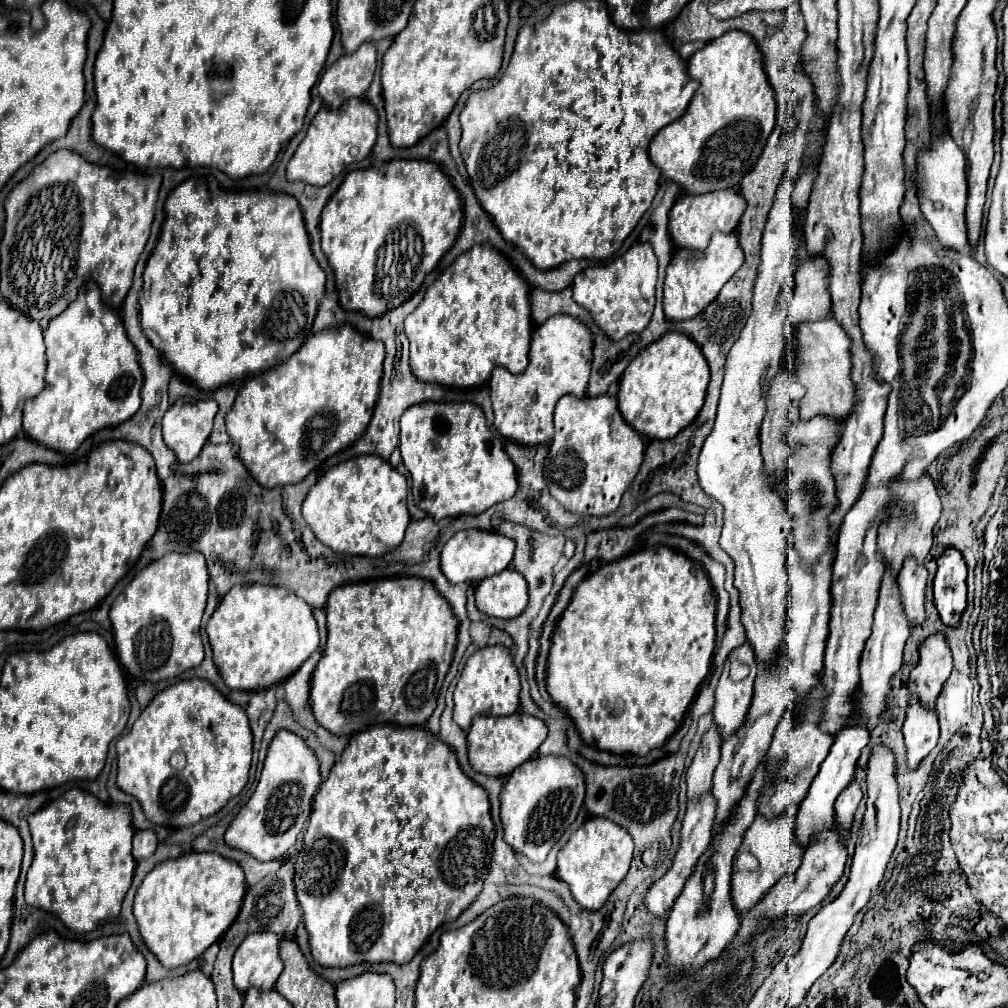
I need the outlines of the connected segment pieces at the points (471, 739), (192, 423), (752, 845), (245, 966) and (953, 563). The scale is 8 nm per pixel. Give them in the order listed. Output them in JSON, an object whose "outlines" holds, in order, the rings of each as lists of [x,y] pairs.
{"outlines":[[[[516,712],[510,716],[476,716],[468,730],[468,758],[470,766],[476,772],[488,776],[508,776],[522,762],[530,760],[538,746],[546,740],[548,728],[542,720],[528,716],[524,712]]],[[[180,398],[168,408],[162,420],[162,434],[168,448],[174,450],[180,462],[192,462],[212,432],[212,420],[218,412],[214,400]]],[[[782,812],[776,818],[756,816],[752,826],[744,834],[744,842],[738,852],[746,852],[746,850],[758,858],[758,868],[752,872],[734,870],[734,874],[732,874],[732,900],[734,900],[734,906],[738,912],[746,912],[746,910],[754,908],[760,902],[760,898],[766,894],[768,888],[772,888],[790,870],[794,872],[798,868],[798,864],[802,862],[802,852],[804,852],[804,848],[798,844],[796,836],[794,836],[794,818],[788,816],[786,812]]],[[[256,932],[244,938],[234,954],[234,986],[240,992],[248,988],[272,990],[280,972],[282,960],[278,956],[280,936],[274,932]]],[[[946,548],[938,558],[934,604],[948,626],[956,626],[966,608],[966,562],[956,548]]]]}

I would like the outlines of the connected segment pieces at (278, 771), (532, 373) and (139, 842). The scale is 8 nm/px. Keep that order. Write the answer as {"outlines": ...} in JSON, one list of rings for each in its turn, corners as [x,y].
{"outlines":[[[[280,730],[268,748],[256,792],[226,830],[226,844],[262,862],[282,858],[288,848],[294,846],[304,822],[308,820],[312,796],[318,790],[320,782],[322,780],[314,752],[300,736],[288,730]]],[[[554,314],[544,324],[536,326],[532,332],[530,342],[530,364],[522,374],[512,374],[506,368],[494,368],[490,378],[490,396],[492,396],[492,408],[494,408],[494,428],[508,440],[514,440],[522,446],[534,446],[534,444],[550,444],[554,436],[554,424],[552,424],[552,412],[556,402],[564,394],[574,394],[576,398],[586,396],[588,376],[590,376],[590,364],[592,364],[592,334],[590,330],[580,324],[580,320],[566,316],[566,314]]],[[[142,830],[142,832],[136,832],[134,834],[134,846],[132,846],[132,856],[134,860],[142,860],[142,858],[148,858],[154,854],[158,846],[158,838],[152,830]]]]}

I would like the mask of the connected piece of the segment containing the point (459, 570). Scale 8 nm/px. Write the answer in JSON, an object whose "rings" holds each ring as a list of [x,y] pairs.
{"rings":[[[462,530],[456,532],[454,538],[450,538],[442,552],[440,552],[440,570],[450,580],[450,584],[460,582],[474,582],[494,576],[502,570],[506,570],[514,556],[514,540],[500,536],[498,532],[484,532],[484,530]]]}

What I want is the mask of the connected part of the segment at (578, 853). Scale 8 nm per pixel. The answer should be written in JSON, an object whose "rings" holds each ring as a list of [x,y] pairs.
{"rings":[[[588,818],[558,852],[556,876],[570,886],[572,898],[582,910],[598,910],[628,874],[632,854],[634,840],[626,828],[608,818]]]}

